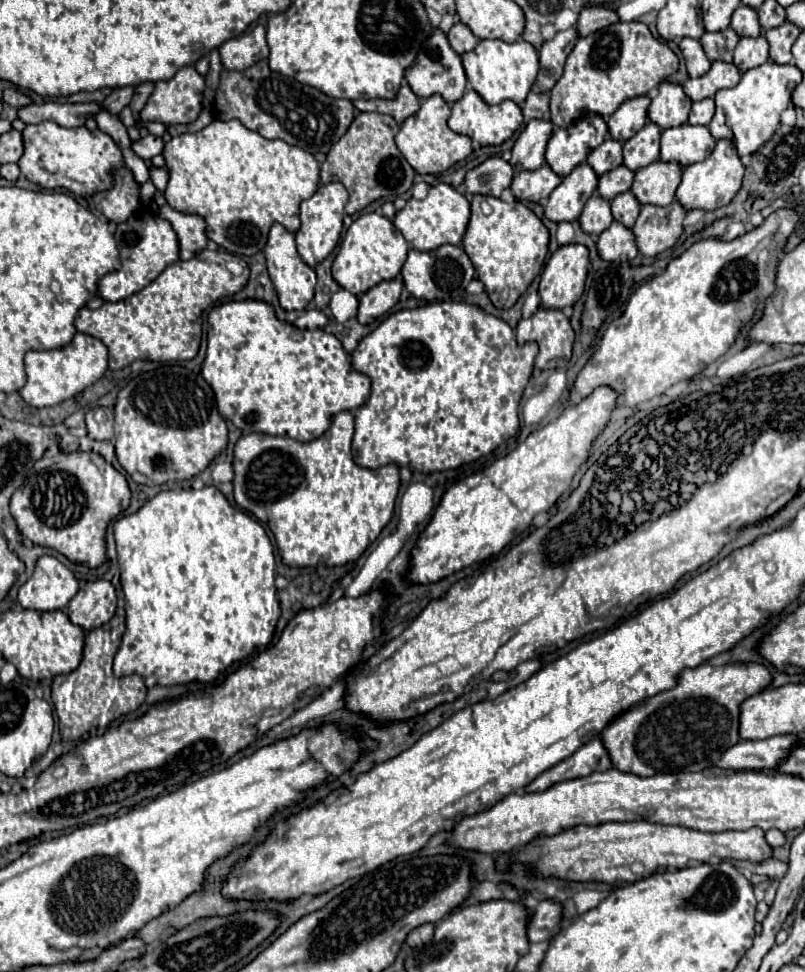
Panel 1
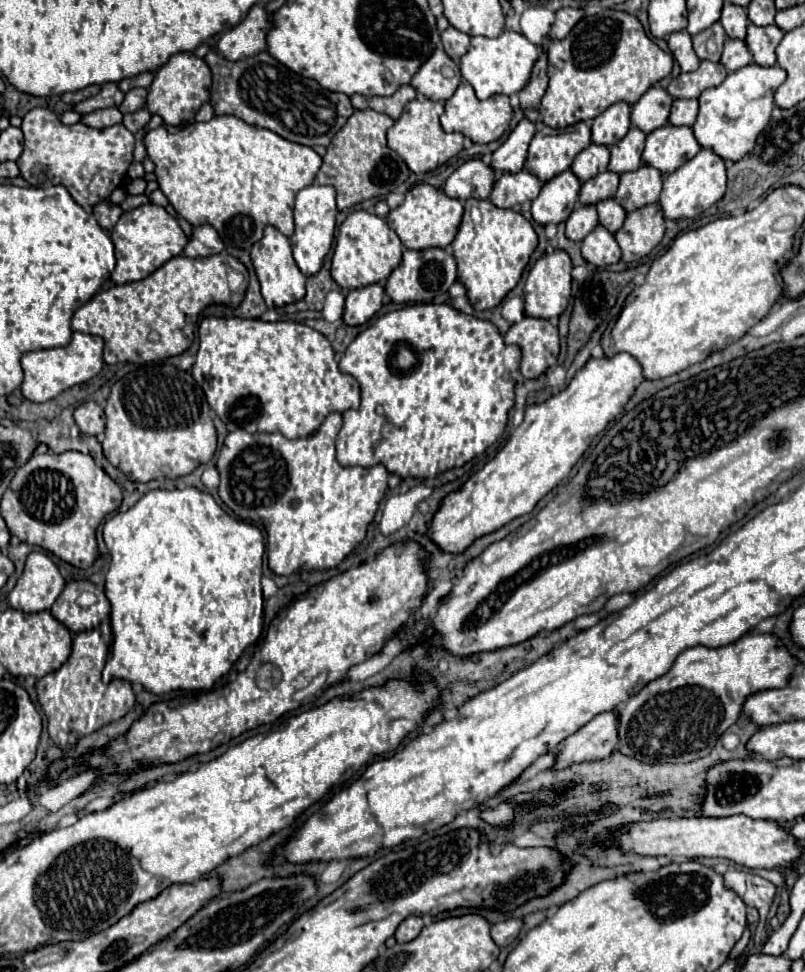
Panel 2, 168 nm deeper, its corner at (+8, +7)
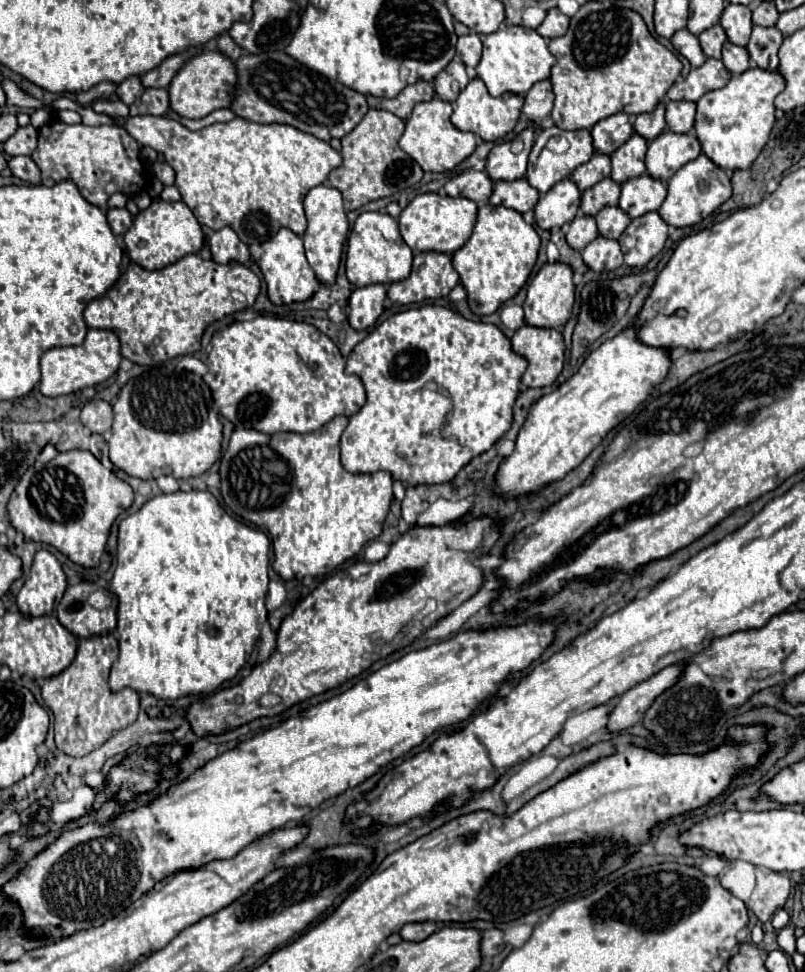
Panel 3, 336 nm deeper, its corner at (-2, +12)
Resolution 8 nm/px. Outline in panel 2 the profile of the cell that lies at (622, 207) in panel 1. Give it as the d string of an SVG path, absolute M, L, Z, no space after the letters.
M612 198L602 200L602 202L596 206L596 210L598 210L598 222L600 222L600 226L604 226L608 232L614 234L614 232L620 230L620 226L624 224L626 212L624 212L624 208L622 208L618 202L614 202Z

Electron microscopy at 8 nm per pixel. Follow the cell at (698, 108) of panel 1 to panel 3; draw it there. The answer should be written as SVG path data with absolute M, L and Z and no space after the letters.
M668 101L666 103L666 123L674 133L690 133L694 129L696 103L694 101Z

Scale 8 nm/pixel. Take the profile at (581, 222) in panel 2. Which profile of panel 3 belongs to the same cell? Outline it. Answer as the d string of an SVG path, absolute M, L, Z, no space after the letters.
M576 215L566 233L568 243L578 251L582 251L596 237L598 237L598 227L596 227L596 219L592 215Z

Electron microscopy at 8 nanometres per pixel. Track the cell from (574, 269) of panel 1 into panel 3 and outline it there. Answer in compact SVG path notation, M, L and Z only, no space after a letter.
M546 263L536 277L528 285L528 297L524 301L524 313L526 313L526 323L528 325L546 325L546 327L562 327L574 305L574 283L572 283L572 267L566 263Z

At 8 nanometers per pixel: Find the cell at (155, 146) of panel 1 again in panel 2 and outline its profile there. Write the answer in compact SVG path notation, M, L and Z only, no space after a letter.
M34 108L24 116L24 152L18 160L22 178L32 186L62 184L80 206L96 206L106 200L112 190L124 184L126 172L132 164L134 134L122 124L110 128L90 128L86 124L66 126L58 114L48 108Z

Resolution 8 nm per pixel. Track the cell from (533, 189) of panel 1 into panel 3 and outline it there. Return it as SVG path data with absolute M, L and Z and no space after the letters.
M520 177L514 181L496 181L490 203L504 205L504 207L516 209L520 213L526 213L526 211L534 209L538 197L540 197L538 189L534 189L526 177Z

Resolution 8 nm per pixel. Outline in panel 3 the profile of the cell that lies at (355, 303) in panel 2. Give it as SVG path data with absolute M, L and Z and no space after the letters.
M368 285L362 289L354 289L350 295L350 313L348 323L354 329L368 329L376 323L376 319L384 311L386 287L384 285Z

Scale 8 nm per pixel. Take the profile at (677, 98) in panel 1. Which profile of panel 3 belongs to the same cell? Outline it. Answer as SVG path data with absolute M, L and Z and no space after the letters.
M658 103L654 111L648 113L640 113L634 117L634 131L642 137L646 137L648 141L652 141L654 137L658 137L664 129L666 129L666 107L664 103Z

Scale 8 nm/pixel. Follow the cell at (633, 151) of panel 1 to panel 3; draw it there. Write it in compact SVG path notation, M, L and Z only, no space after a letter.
M634 133L624 145L620 145L610 159L614 159L614 175L612 179L618 183L628 181L630 177L638 177L646 171L644 157L646 157L646 145L648 141Z

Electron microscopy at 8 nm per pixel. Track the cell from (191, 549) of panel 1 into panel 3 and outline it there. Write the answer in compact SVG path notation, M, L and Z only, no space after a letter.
M176 491L176 493L162 493L146 501L136 513L128 515L118 525L118 565L114 577L110 581L110 591L118 595L118 641L120 641L120 655L110 671L110 689L120 691L124 687L132 687L136 691L148 691L158 699L178 699L190 693L214 693L220 689L222 683L234 679L240 667L250 657L256 641L260 639L262 625L268 619L266 609L266 593L268 593L268 565L270 565L270 539L268 535L258 529L250 527L234 517L230 517L220 505L218 499L210 491Z

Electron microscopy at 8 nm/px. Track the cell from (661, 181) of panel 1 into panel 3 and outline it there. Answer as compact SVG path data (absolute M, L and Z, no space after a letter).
M644 173L622 183L622 195L618 205L634 219L648 211L658 211L662 201L666 199L666 193L666 181Z

